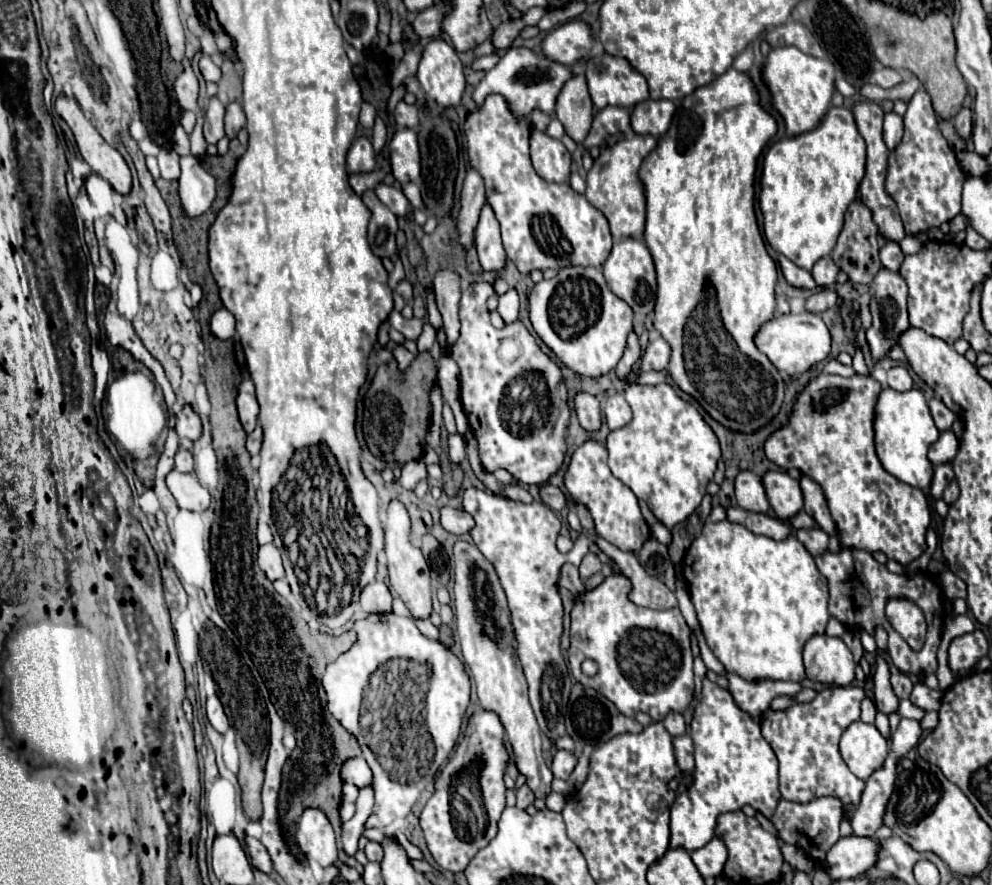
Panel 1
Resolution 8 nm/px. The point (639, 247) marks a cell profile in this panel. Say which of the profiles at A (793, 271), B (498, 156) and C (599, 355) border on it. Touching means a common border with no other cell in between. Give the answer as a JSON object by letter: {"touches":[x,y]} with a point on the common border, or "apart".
{"A":"apart","B":{"touches":[607,256]},"C":{"touches":[616,294]}}

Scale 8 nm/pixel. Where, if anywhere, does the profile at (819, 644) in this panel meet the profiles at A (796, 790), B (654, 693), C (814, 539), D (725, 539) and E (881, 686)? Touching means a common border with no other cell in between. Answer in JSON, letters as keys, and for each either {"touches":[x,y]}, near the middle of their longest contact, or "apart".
{"A":{"touches":[840,685]},"B":"apart","C":"apart","D":{"touches":[802,651]},"E":"apart"}

